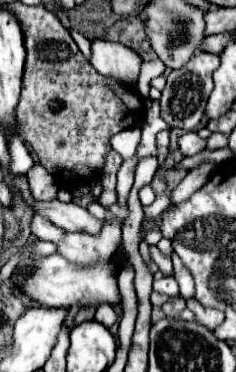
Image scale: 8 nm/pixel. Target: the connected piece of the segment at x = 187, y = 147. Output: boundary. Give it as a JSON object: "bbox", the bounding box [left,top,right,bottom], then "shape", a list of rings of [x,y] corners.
{"bbox":[178,132,206,156],"shape":[[[186,132],[178,138],[178,150],[184,156],[194,156],[194,154],[202,152],[204,146],[206,146],[206,140],[202,140],[196,132]]]}

